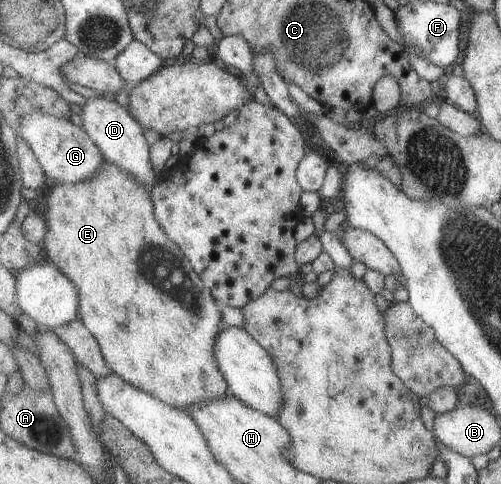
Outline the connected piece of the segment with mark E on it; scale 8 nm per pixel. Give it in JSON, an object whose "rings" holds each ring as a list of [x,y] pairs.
{"rings":[[[104,161],[100,171],[92,177],[91,181],[78,184],[51,183],[47,190],[47,196],[48,207],[45,217],[49,225],[49,233],[43,245],[45,259],[56,264],[77,285],[81,293],[80,319],[92,335],[96,337],[111,371],[120,375],[122,379],[137,389],[150,393],[154,398],[160,399],[171,407],[186,410],[187,412],[193,405],[214,402],[232,394],[229,389],[230,385],[222,374],[215,355],[217,340],[224,327],[220,303],[213,297],[213,293],[206,286],[206,283],[202,281],[190,259],[186,257],[182,249],[168,236],[168,233],[158,222],[150,189],[144,188],[139,181],[133,179],[127,172],[119,169],[116,165]]]}

